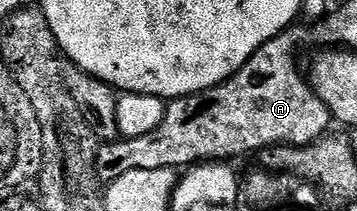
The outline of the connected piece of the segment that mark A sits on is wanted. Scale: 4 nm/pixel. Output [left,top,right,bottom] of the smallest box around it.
[96,26,333,185]

